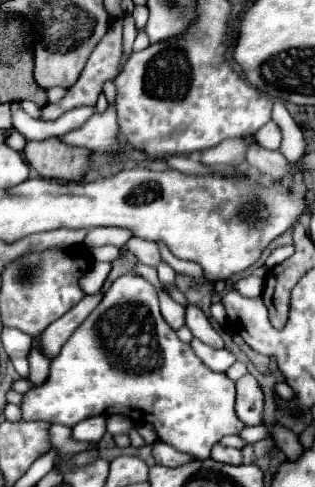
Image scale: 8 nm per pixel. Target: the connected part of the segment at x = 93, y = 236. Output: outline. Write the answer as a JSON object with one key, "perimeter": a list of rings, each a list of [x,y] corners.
{"perimeter":[[[95,227],[87,233],[85,237],[85,245],[97,247],[97,245],[123,245],[131,239],[131,231],[127,229],[119,229],[119,227]]]}

